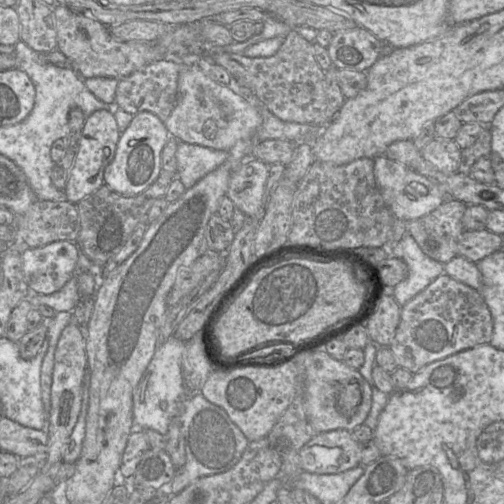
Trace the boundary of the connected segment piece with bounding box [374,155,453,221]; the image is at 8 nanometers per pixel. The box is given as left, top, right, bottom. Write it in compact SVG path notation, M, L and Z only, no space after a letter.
M378 155L374 158L374 176L387 207L396 219L413 221L431 213L444 202L453 199L441 184L433 182L385 155Z

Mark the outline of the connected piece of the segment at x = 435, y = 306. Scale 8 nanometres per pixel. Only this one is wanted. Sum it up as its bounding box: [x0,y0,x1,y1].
[389,273,493,374]

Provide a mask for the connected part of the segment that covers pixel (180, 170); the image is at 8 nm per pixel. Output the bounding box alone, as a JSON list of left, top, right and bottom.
[176,141,227,189]

